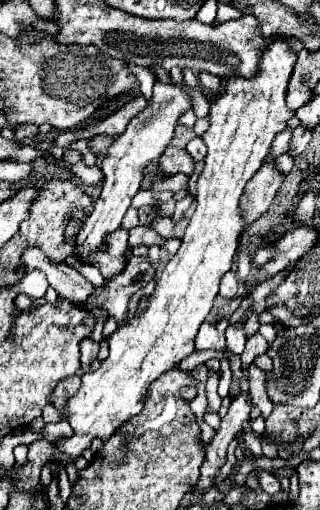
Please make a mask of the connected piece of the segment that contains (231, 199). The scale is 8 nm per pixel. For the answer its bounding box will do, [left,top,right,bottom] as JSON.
[56,39,296,459]

